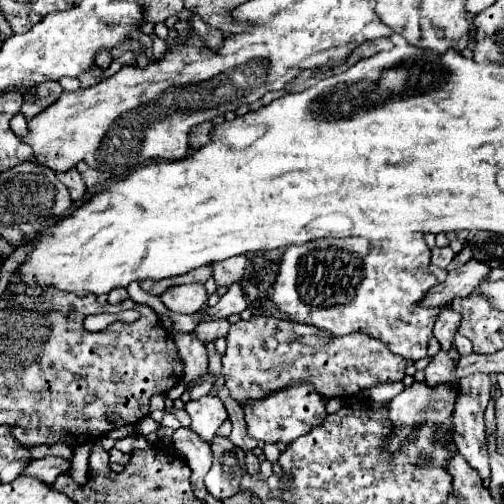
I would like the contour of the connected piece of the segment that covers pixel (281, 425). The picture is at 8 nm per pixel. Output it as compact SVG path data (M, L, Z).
M306 383L290 385L290 389L280 389L278 393L270 393L270 397L262 397L262 401L254 401L254 405L242 407L246 415L248 435L264 443L278 443L278 441L290 443L300 435L308 433L312 427L320 425L320 421L324 421L324 417L328 415L322 397L316 393L312 385Z

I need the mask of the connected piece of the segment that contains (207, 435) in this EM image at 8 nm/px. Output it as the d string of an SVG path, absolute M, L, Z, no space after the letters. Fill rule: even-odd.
M204 395L198 401L188 401L186 411L192 419L190 427L194 429L194 433L198 433L208 443L216 435L216 429L228 419L224 403L220 401L220 397L214 395Z

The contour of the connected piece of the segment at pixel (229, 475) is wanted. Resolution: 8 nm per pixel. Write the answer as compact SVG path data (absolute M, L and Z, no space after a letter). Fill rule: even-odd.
M214 437L210 447L214 463L204 483L212 497L224 501L240 491L240 479L246 473L246 453L232 445L228 437Z

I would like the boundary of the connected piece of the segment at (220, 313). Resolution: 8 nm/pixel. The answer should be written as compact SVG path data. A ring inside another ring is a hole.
M236 281L234 285L228 287L228 293L224 293L214 307L206 307L204 317L228 317L232 313L242 313L246 307L248 307L248 297L242 285Z

